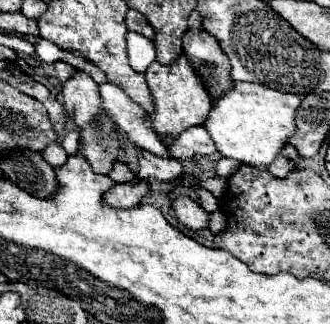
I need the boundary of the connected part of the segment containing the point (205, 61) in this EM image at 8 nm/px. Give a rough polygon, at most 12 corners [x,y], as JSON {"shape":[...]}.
{"shape":[[204,29],[184,53],[216,101],[232,85],[228,57]]}

